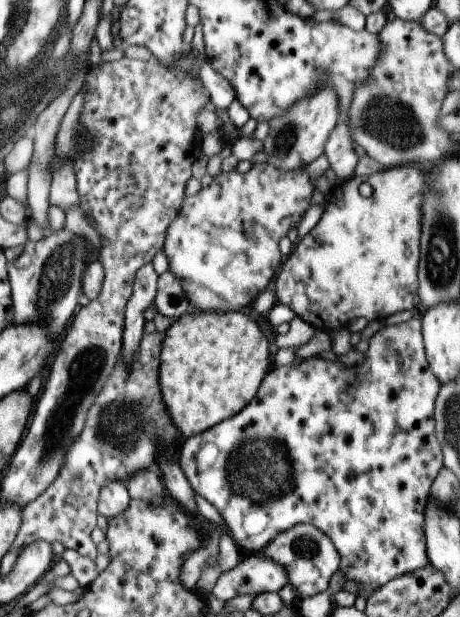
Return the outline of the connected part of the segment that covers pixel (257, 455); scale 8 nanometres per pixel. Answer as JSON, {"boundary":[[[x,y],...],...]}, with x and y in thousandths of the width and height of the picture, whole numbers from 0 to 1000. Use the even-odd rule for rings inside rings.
{"boundary":[[[896,514],[880,522],[867,524],[863,527],[837,528],[833,527],[820,538],[815,538],[800,549],[798,571],[791,575],[791,585],[785,592],[772,592],[761,596],[724,588],[715,583],[704,583],[693,577],[678,577],[676,580],[654,583],[654,588],[643,595],[635,595],[626,590],[617,595],[596,595],[585,600],[585,603],[570,613],[565,624],[561,626],[557,640],[533,656],[513,673],[463,689],[457,695],[443,697],[439,702],[415,705],[398,713],[391,713],[391,731],[387,737],[387,754],[409,778],[417,796],[441,806],[457,818],[470,823],[470,828],[478,833],[485,841],[493,864],[498,864],[504,874],[511,877],[513,883],[535,890],[541,896],[561,896],[565,888],[572,888],[583,878],[591,877],[593,870],[609,864],[611,861],[622,861],[628,854],[643,849],[678,849],[687,857],[693,857],[713,874],[724,880],[730,893],[737,900],[737,919],[735,922],[748,930],[754,940],[767,942],[776,951],[774,966],[789,964],[796,966],[815,955],[822,955],[828,948],[843,945],[854,935],[865,935],[876,929],[891,929],[911,919],[922,919],[930,912],[924,898],[924,867],[920,865],[920,825],[926,810],[933,807],[933,789],[952,767],[952,762],[963,757],[961,736],[952,715],[946,710],[946,686],[941,681],[941,666],[946,658],[946,647],[954,632],[954,618],[943,611],[939,600],[930,595],[928,582],[924,577],[924,569],[920,564],[920,553],[915,548],[915,519]]]}

